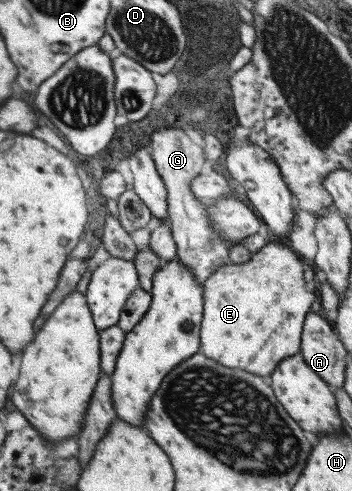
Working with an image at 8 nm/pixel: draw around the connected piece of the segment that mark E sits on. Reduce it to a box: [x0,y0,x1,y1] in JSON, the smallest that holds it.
[199,238,314,380]

